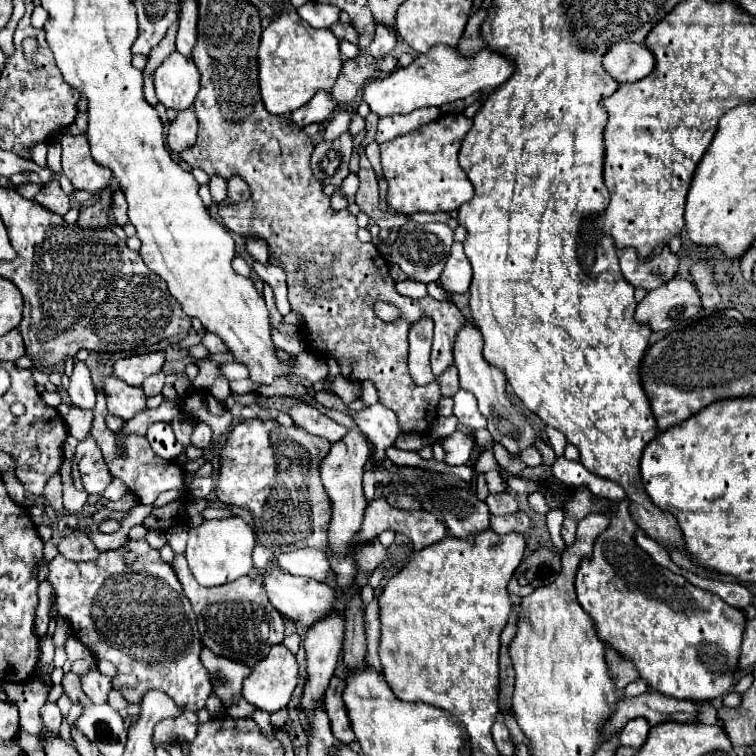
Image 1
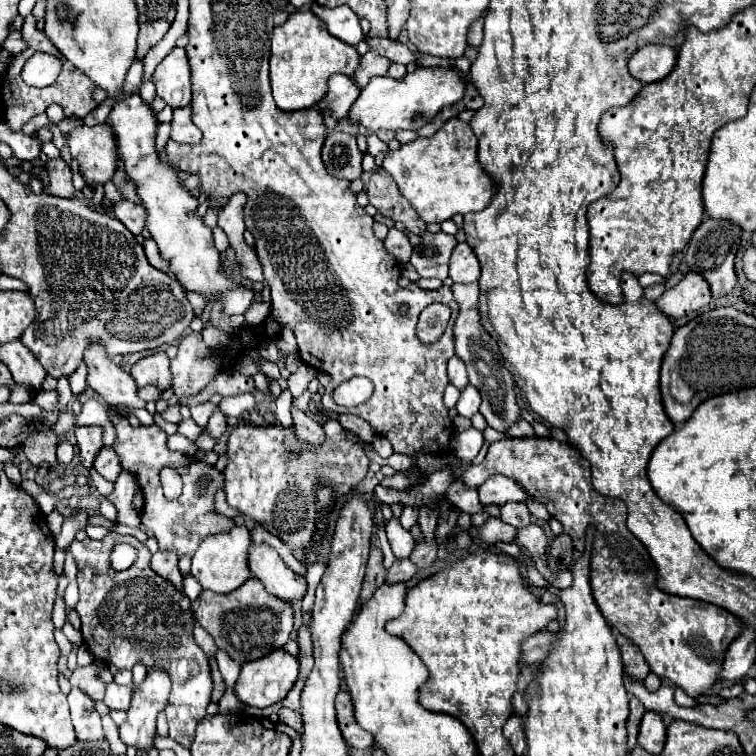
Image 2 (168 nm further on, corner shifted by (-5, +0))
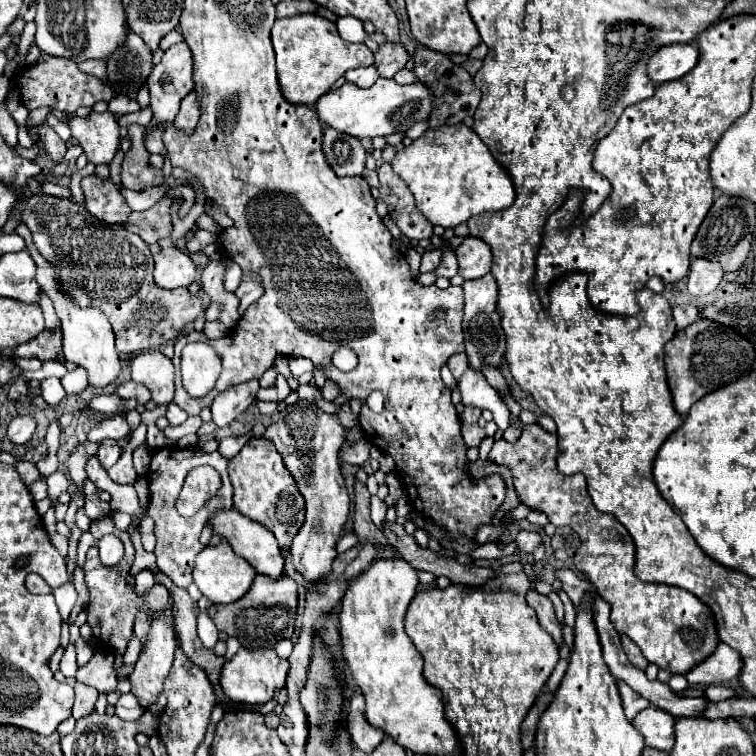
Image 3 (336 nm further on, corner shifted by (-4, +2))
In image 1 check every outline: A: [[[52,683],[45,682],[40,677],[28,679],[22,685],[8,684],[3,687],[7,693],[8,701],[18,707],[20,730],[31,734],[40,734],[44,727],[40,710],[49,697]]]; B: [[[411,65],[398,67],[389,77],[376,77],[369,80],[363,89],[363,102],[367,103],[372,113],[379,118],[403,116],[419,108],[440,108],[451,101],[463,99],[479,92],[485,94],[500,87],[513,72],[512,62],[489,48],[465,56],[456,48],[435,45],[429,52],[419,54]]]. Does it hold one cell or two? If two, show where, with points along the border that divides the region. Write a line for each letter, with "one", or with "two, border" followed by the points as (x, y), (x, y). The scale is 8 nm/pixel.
A: one
B: one

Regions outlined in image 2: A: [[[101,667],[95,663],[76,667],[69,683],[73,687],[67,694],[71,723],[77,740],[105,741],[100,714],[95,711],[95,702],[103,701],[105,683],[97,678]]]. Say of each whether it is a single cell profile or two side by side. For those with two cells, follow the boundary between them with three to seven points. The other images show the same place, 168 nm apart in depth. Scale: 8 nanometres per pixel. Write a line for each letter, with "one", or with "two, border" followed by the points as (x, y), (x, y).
A: two, border (73, 688), (79, 688), (95, 701)

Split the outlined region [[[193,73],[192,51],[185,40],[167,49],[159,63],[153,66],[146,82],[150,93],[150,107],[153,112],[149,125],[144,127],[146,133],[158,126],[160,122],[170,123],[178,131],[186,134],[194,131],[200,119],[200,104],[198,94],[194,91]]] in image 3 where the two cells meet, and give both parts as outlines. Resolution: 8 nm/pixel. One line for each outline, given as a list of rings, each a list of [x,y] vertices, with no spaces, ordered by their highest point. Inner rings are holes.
[[[185,40],[167,49],[161,57],[161,60],[159,60],[159,63],[153,66],[146,82],[146,87],[150,93],[150,107],[153,112],[149,125],[144,127],[146,133],[149,133],[155,126],[158,126],[160,122],[169,124],[172,120],[175,120],[182,99],[188,93],[194,91],[195,82],[193,82],[193,73],[194,62],[192,51],[187,46],[187,43],[185,43]]]
[[[191,91],[182,99],[179,112],[175,116],[175,120],[171,121],[171,125],[178,131],[191,134],[194,131],[200,119],[200,104],[198,94]]]

